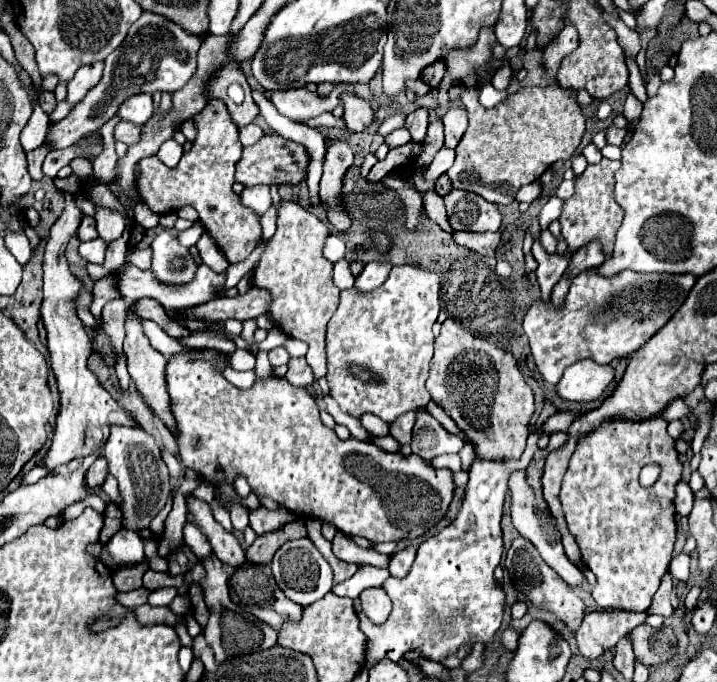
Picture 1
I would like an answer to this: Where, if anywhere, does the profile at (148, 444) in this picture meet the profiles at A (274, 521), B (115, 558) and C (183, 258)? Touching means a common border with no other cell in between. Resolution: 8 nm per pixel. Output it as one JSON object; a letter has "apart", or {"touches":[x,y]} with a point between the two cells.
{"A":"apart","B":{"touches":[131,530]},"C":"apart"}

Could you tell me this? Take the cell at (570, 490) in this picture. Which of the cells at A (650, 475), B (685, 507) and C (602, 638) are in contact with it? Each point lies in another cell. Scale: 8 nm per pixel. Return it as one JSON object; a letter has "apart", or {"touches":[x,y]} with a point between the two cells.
{"A":{"touches":[655,481]},"B":{"touches":[674,496]},"C":{"touches":[625,610]}}

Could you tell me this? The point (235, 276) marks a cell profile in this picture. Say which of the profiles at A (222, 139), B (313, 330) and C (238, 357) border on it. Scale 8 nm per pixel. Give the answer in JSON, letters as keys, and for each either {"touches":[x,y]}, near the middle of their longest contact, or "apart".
{"A":{"touches":[247,256]},"B":{"touches":[260,255]},"C":"apart"}

